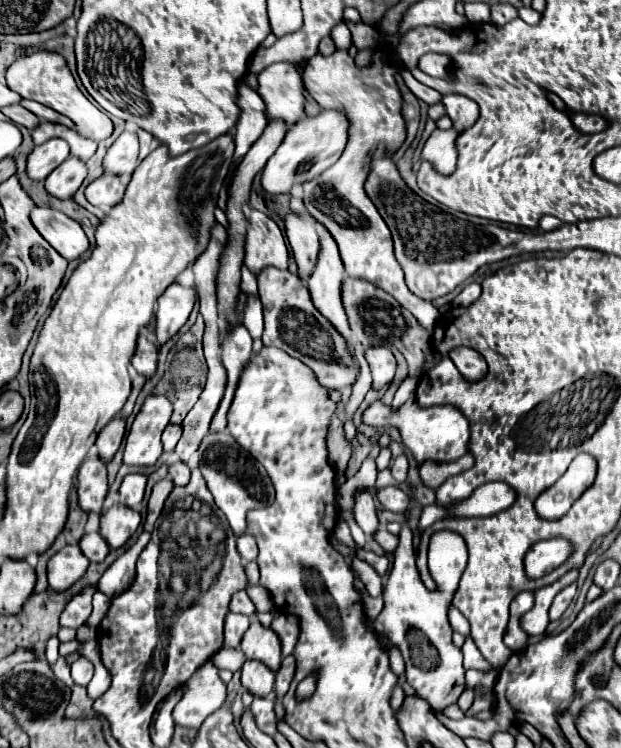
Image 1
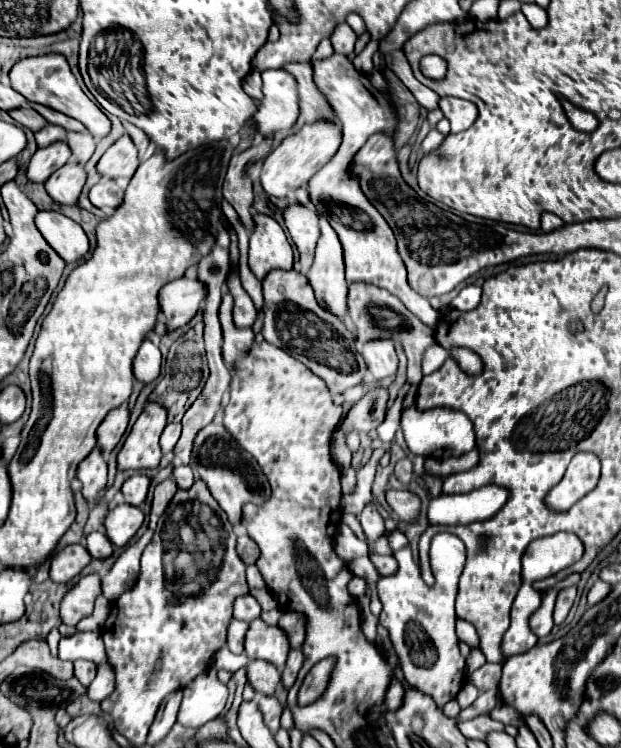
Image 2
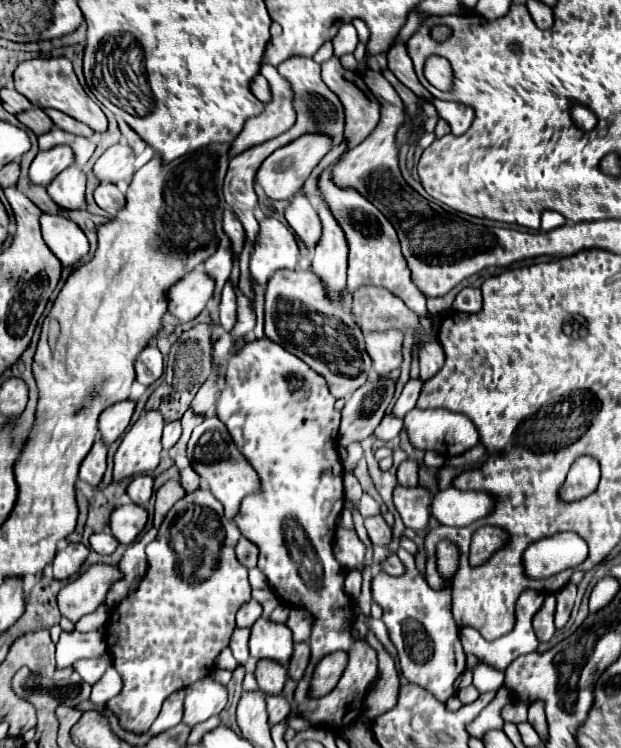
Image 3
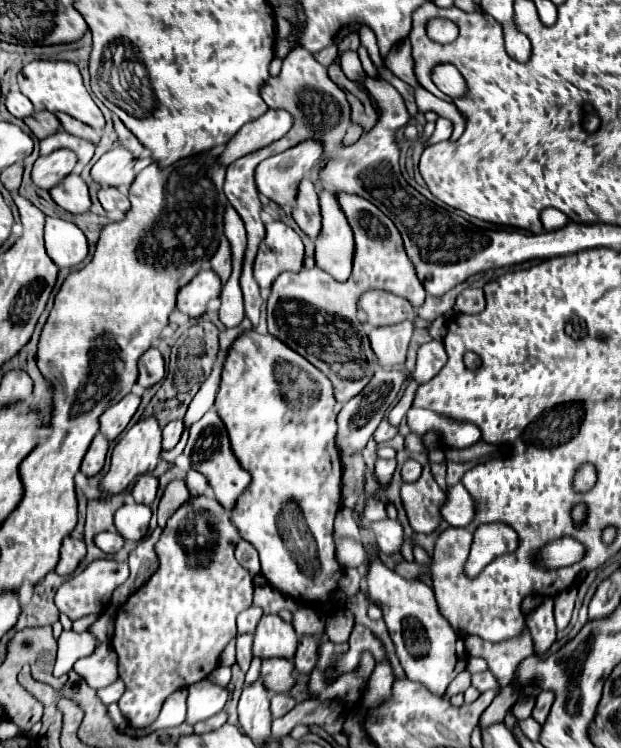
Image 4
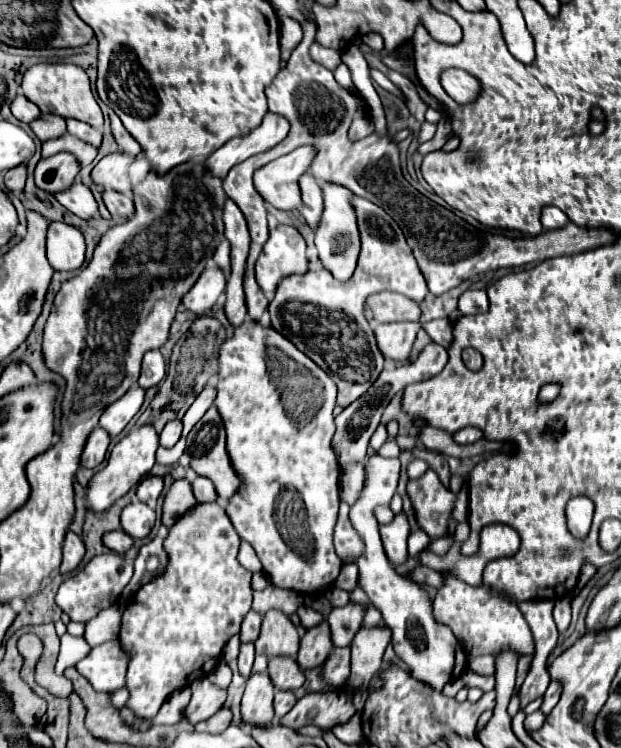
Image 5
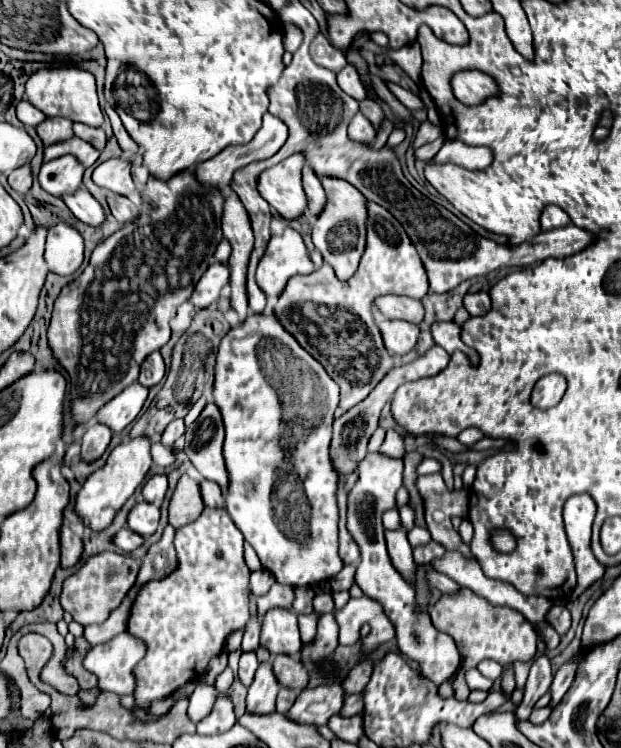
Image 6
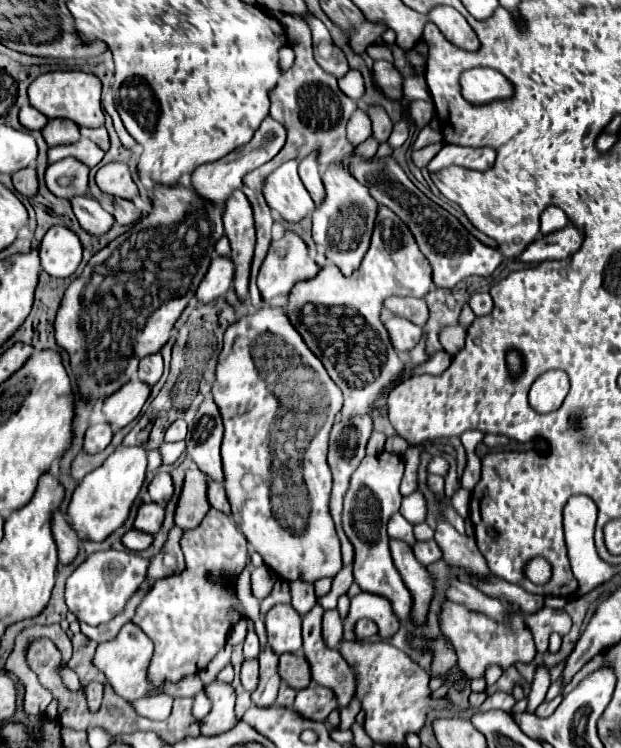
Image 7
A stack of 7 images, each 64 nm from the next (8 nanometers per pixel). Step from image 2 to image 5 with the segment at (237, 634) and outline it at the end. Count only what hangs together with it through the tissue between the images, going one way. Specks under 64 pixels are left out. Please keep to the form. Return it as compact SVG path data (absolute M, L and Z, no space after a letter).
M242 642L240 644L240 656L238 656L238 670L244 678L250 676L252 670L252 662L254 662L254 644Z

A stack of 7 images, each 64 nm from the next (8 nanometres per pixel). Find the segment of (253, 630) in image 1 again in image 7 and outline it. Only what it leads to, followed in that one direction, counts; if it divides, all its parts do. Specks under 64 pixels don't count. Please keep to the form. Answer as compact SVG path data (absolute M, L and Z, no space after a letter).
M280 604L266 614L266 634L268 646L274 654L298 652L302 648L300 636L300 614L290 604Z

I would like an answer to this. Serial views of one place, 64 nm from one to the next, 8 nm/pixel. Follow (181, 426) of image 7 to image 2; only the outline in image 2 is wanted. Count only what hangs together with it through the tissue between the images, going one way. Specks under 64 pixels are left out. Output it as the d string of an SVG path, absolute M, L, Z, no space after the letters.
M168 424L168 426L164 428L164 432L162 432L162 438L160 438L162 452L174 450L178 438L180 438L180 424Z

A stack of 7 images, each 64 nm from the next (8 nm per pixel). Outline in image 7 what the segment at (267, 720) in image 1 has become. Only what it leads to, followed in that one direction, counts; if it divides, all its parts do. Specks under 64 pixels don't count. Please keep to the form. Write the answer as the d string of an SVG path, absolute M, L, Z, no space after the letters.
M282 682L280 692L278 692L276 706L280 706L280 708L290 708L290 706L292 706L292 702L294 702L294 696L296 696L296 690L294 690L294 688L290 688L290 686L286 686L286 684Z

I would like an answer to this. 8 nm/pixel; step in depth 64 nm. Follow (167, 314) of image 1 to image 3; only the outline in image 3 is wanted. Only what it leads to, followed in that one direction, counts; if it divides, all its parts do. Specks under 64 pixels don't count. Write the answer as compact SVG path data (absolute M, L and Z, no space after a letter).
M200 268L188 272L176 286L168 288L168 314L180 322L194 320L212 298L214 280L208 278Z

